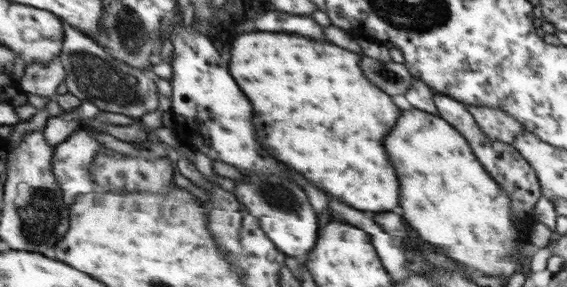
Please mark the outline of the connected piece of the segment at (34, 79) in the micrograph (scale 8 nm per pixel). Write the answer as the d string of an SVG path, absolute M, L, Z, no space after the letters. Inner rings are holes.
M59 56L54 62L51 62L51 65L30 65L24 79L20 82L19 90L32 95L56 99L58 86L62 86L67 80L68 69L66 69L62 56Z

